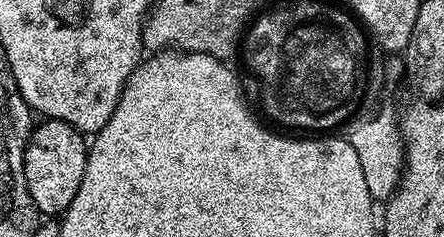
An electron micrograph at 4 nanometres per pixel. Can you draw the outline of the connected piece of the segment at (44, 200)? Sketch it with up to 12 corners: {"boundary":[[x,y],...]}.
{"boundary":[[49,118],[25,148],[40,215],[61,216],[85,176],[84,135]]}

